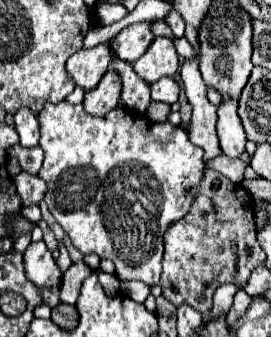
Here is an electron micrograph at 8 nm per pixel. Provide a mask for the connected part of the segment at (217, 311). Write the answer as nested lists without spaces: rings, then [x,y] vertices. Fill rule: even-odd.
[[[228,283],[228,285],[222,285],[222,287],[216,291],[216,295],[214,295],[214,305],[212,305],[212,309],[210,309],[210,319],[220,317],[220,315],[224,315],[224,313],[230,309],[232,297],[234,297],[234,293],[236,293],[238,289],[240,289],[240,287]]]

